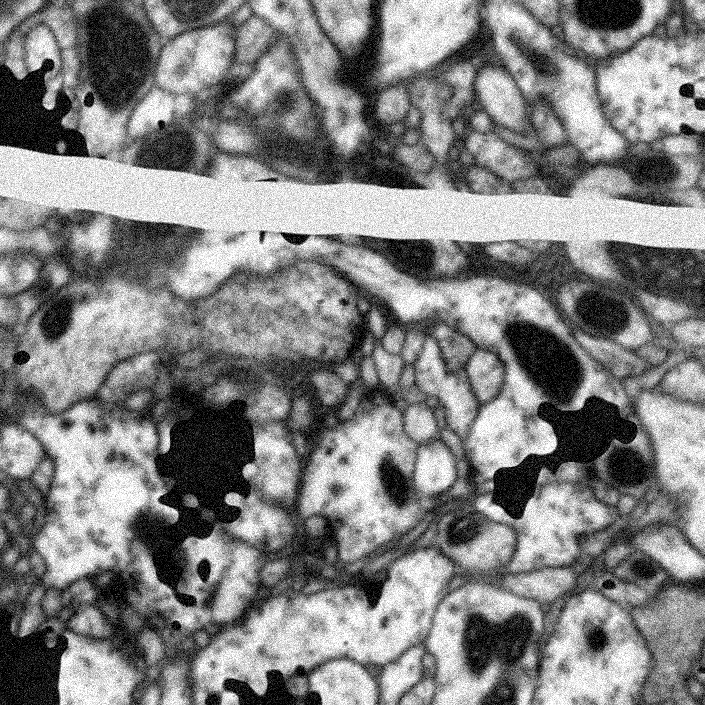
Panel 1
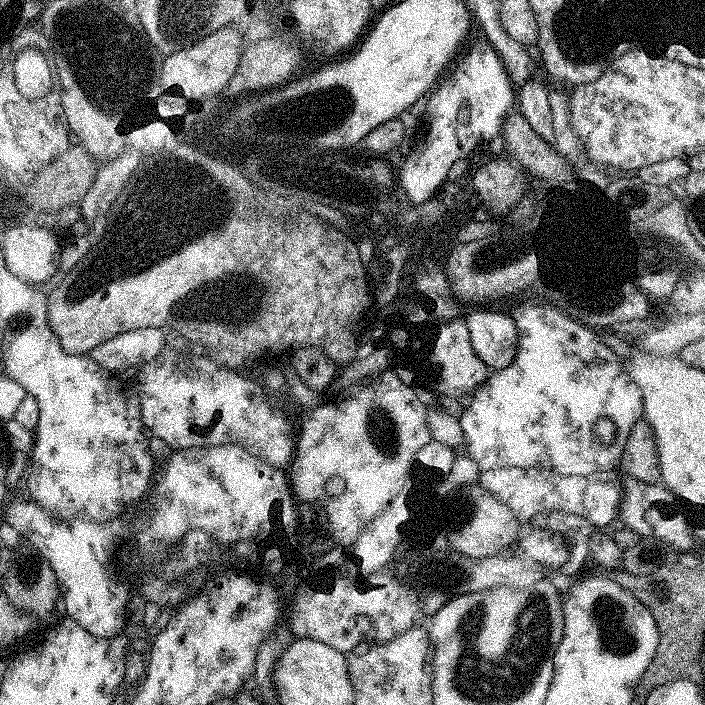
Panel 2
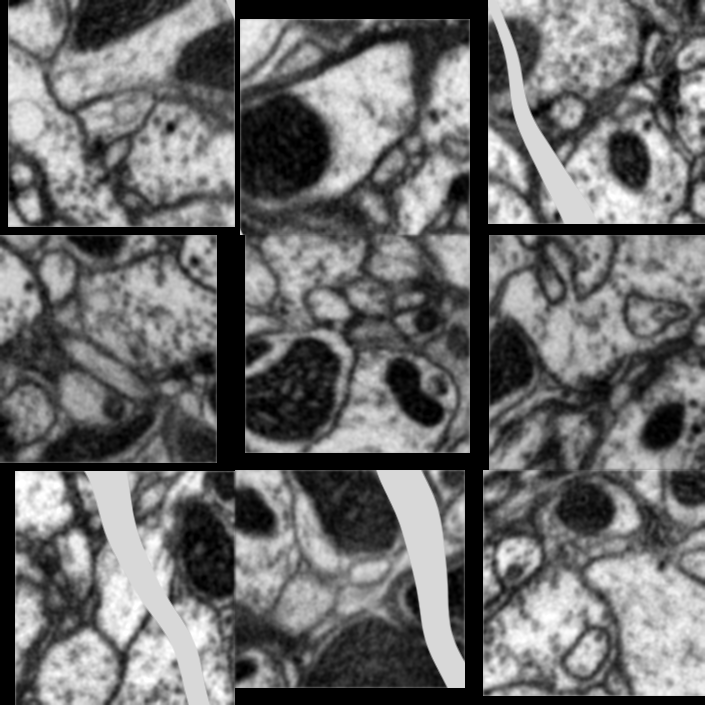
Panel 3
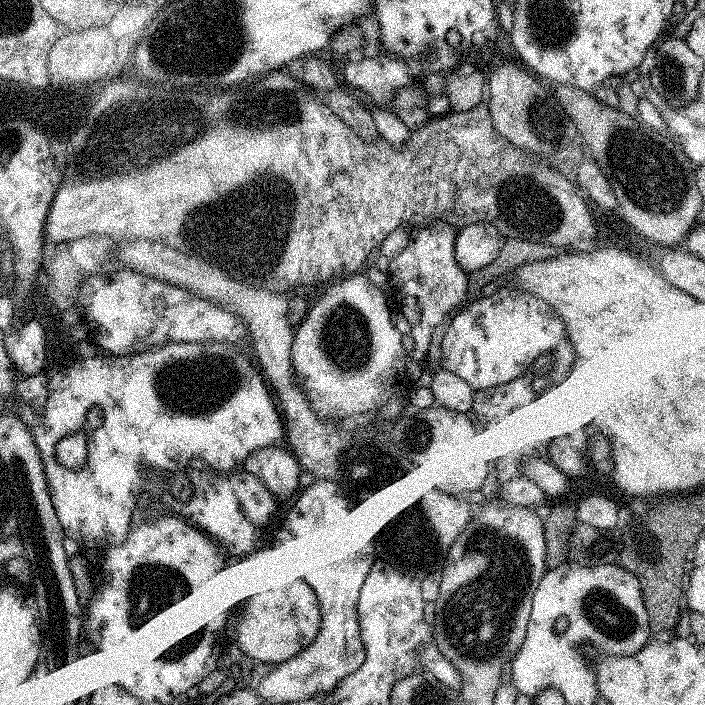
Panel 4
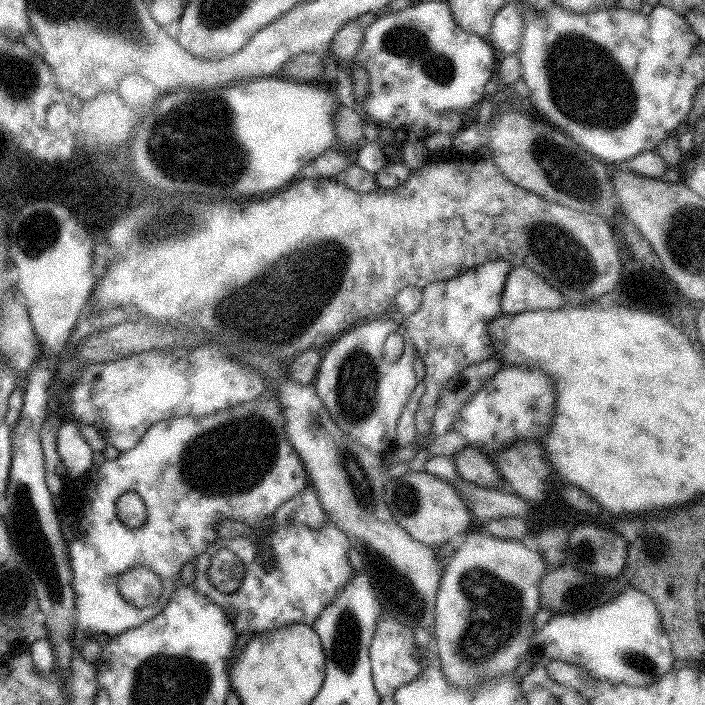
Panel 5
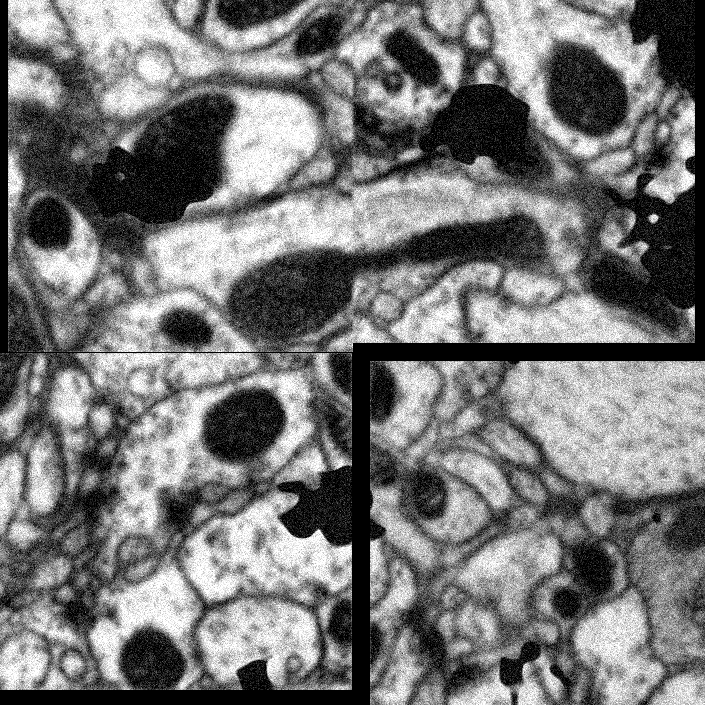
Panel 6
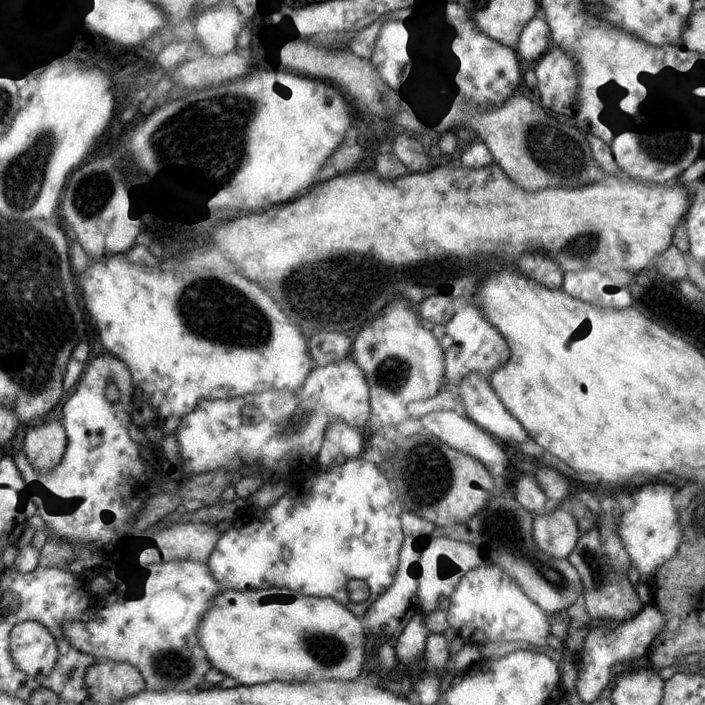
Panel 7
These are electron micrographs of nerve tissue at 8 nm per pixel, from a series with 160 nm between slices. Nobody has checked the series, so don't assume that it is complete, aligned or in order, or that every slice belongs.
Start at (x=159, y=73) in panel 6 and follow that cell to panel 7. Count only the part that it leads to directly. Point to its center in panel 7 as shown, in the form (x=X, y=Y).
(x=219, y=27)

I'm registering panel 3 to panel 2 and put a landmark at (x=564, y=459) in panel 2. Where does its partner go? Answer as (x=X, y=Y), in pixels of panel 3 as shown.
(x=553, y=683)

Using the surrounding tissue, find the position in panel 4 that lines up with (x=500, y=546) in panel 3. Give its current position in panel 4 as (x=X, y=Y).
(x=445, y=243)

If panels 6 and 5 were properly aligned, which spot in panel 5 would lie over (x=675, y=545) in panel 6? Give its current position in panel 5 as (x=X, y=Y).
(x=667, y=541)

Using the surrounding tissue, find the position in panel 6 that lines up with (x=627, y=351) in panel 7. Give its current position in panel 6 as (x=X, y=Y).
(x=579, y=329)

